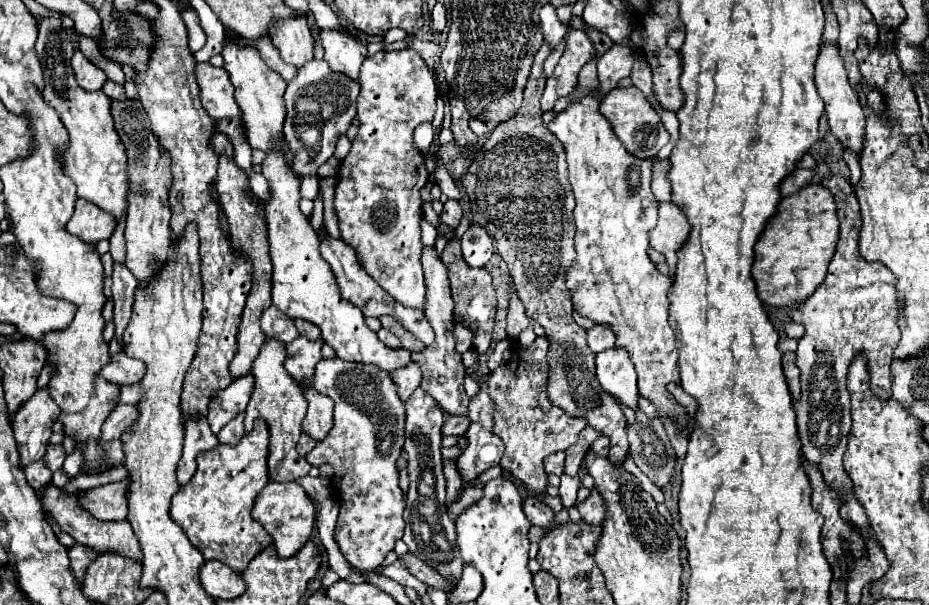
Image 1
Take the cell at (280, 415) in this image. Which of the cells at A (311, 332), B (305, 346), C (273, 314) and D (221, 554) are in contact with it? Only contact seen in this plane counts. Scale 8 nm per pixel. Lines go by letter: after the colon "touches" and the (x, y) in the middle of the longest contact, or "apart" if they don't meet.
A: apart
B: touches (287, 370)
C: touches (277, 338)
D: touches (269, 442)

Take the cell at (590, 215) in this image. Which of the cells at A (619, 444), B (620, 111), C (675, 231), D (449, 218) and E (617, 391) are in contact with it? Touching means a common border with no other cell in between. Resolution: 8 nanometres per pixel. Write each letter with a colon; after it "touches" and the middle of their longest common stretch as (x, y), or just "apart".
A: touches (572, 224)
B: touches (616, 135)
C: touches (655, 226)
D: apart
E: touches (633, 365)

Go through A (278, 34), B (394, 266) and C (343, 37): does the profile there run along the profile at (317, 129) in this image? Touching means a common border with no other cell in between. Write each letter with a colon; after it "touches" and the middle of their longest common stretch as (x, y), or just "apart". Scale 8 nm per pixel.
A: touches (306, 63)
B: touches (356, 99)
C: touches (339, 72)

